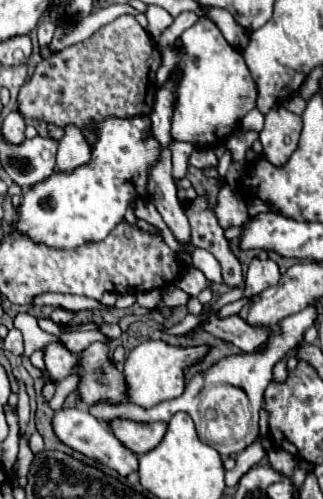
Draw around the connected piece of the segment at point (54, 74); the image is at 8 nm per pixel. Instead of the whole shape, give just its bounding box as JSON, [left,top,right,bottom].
[18,16,160,146]

